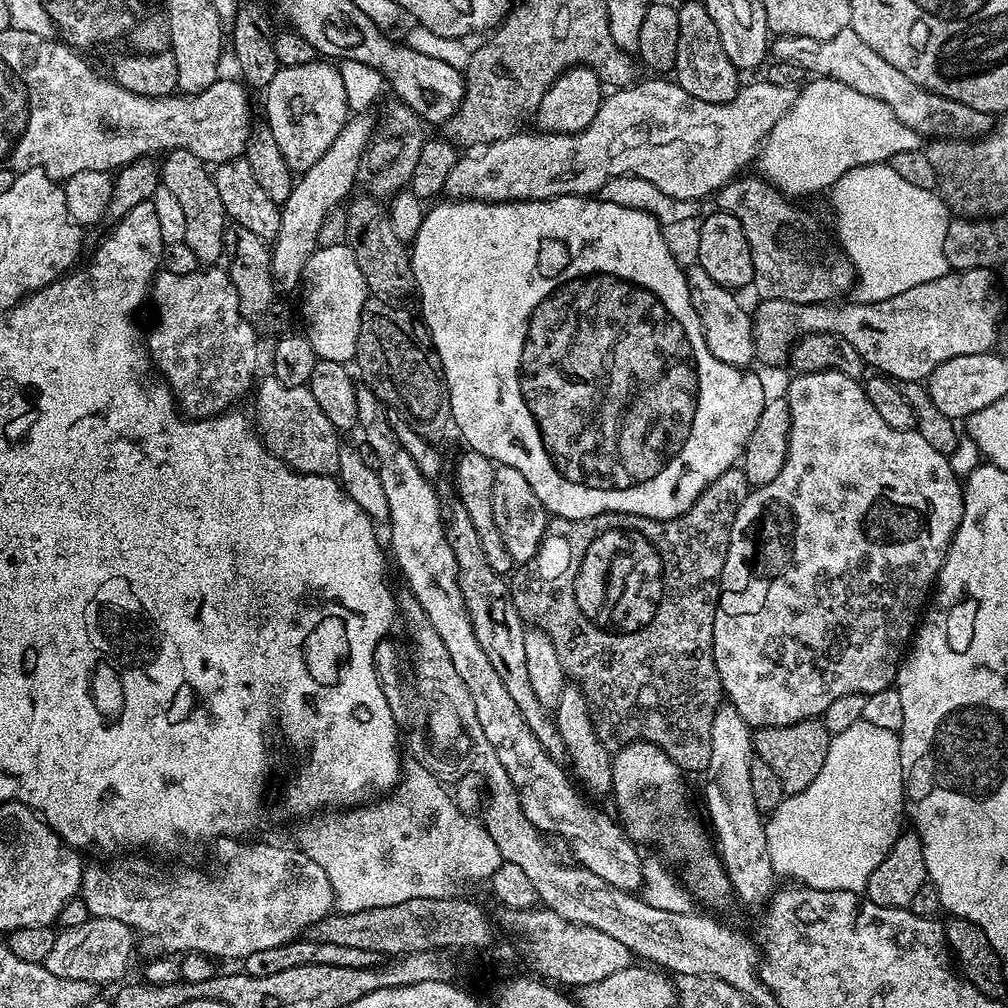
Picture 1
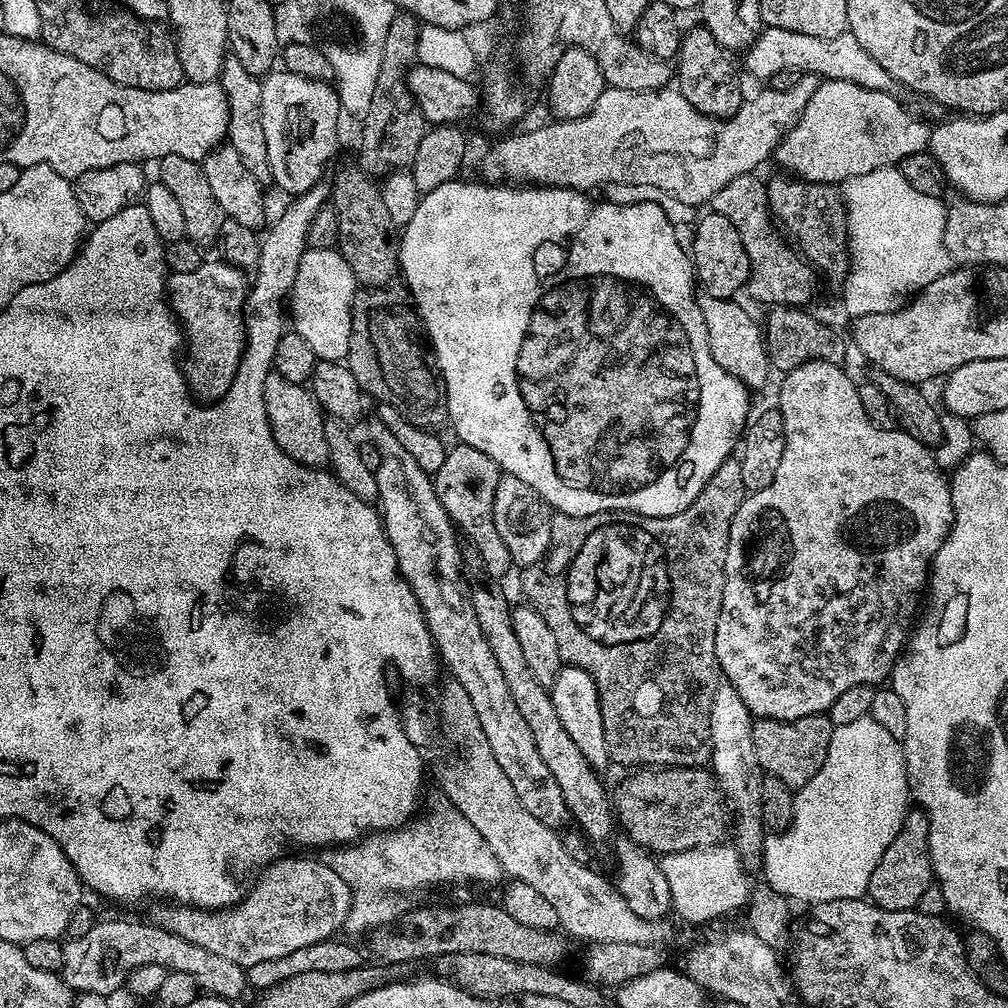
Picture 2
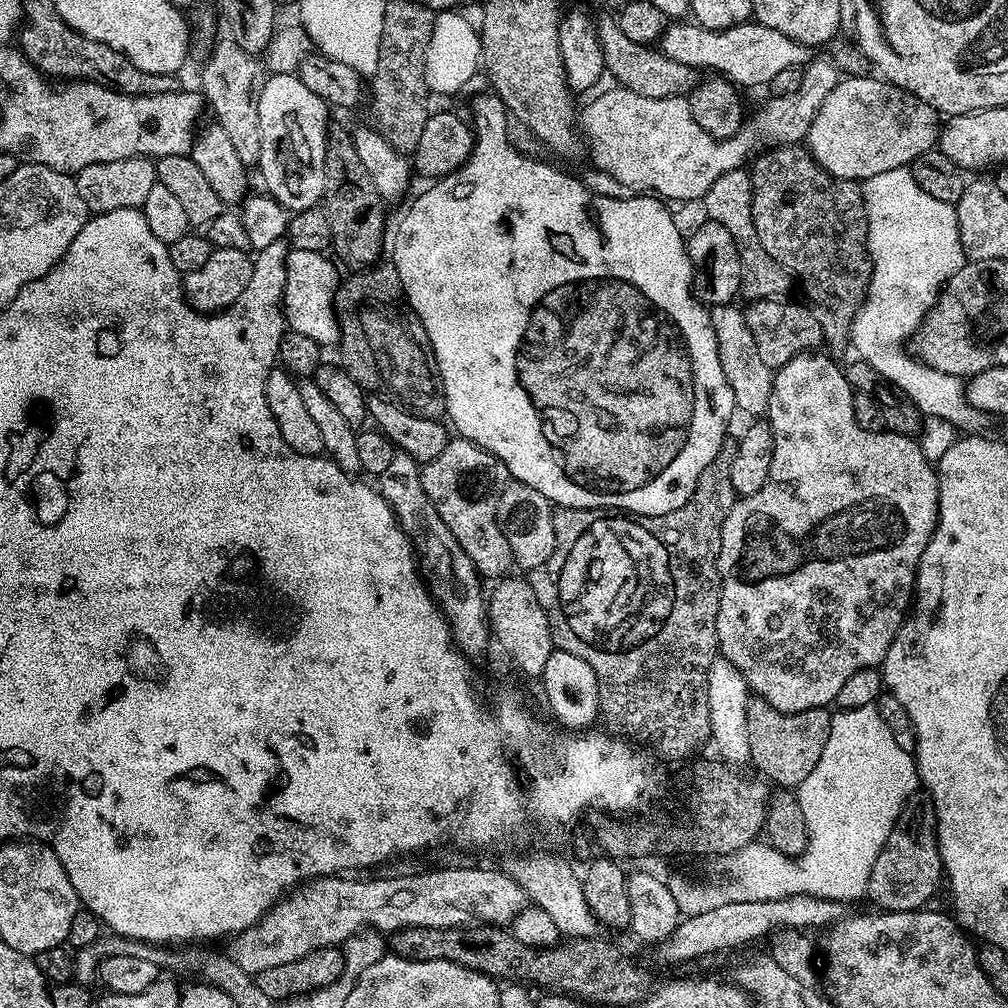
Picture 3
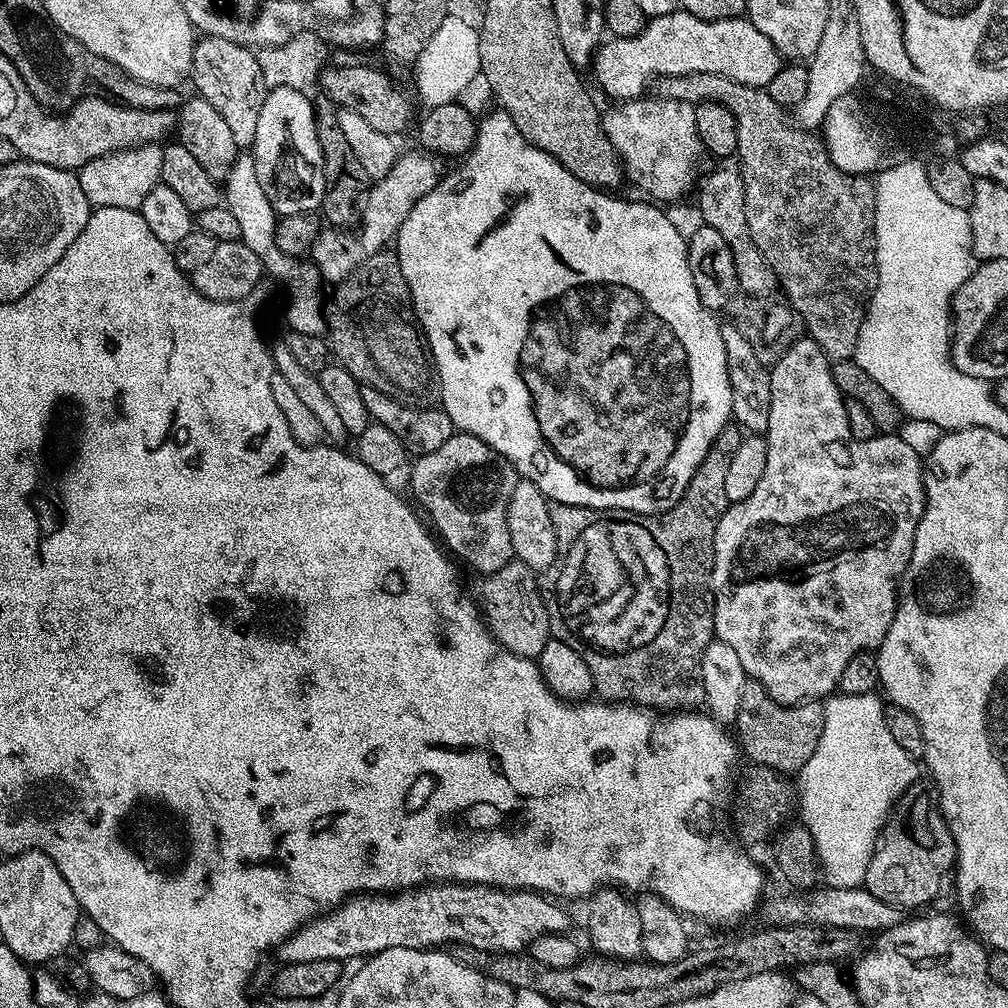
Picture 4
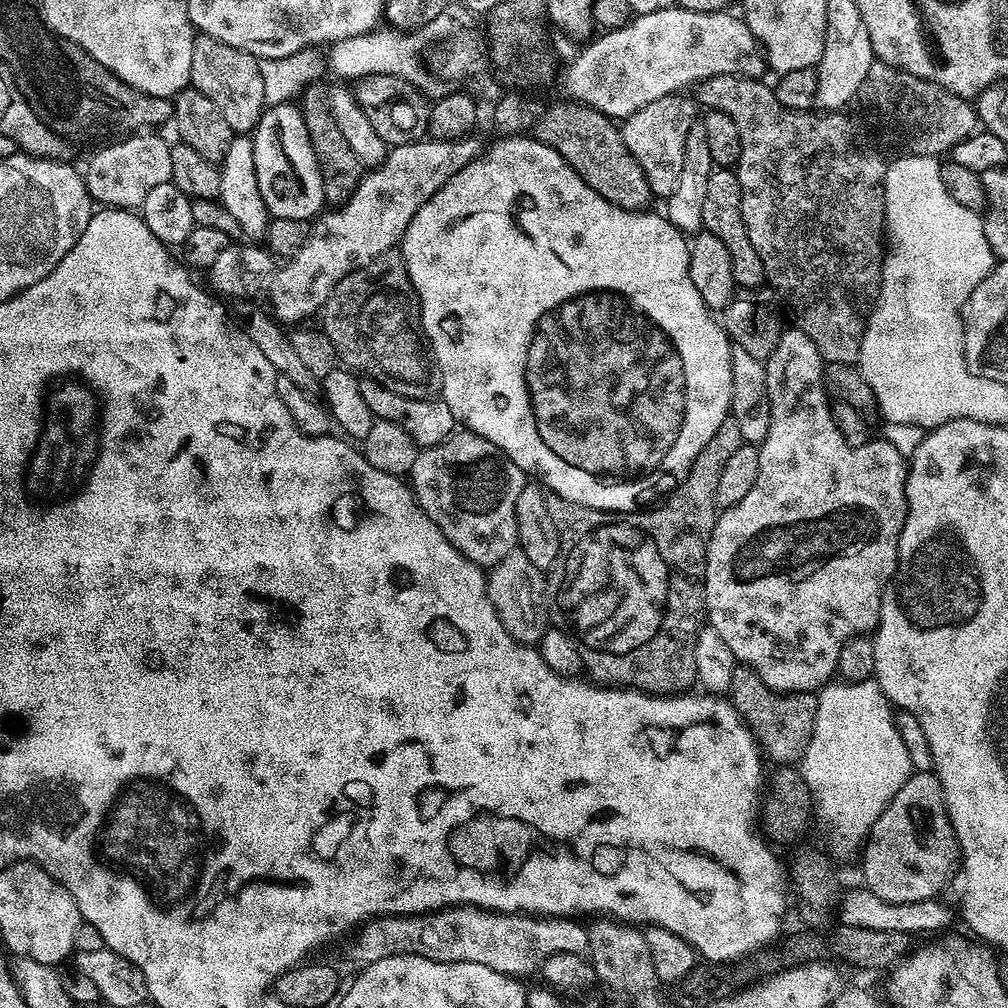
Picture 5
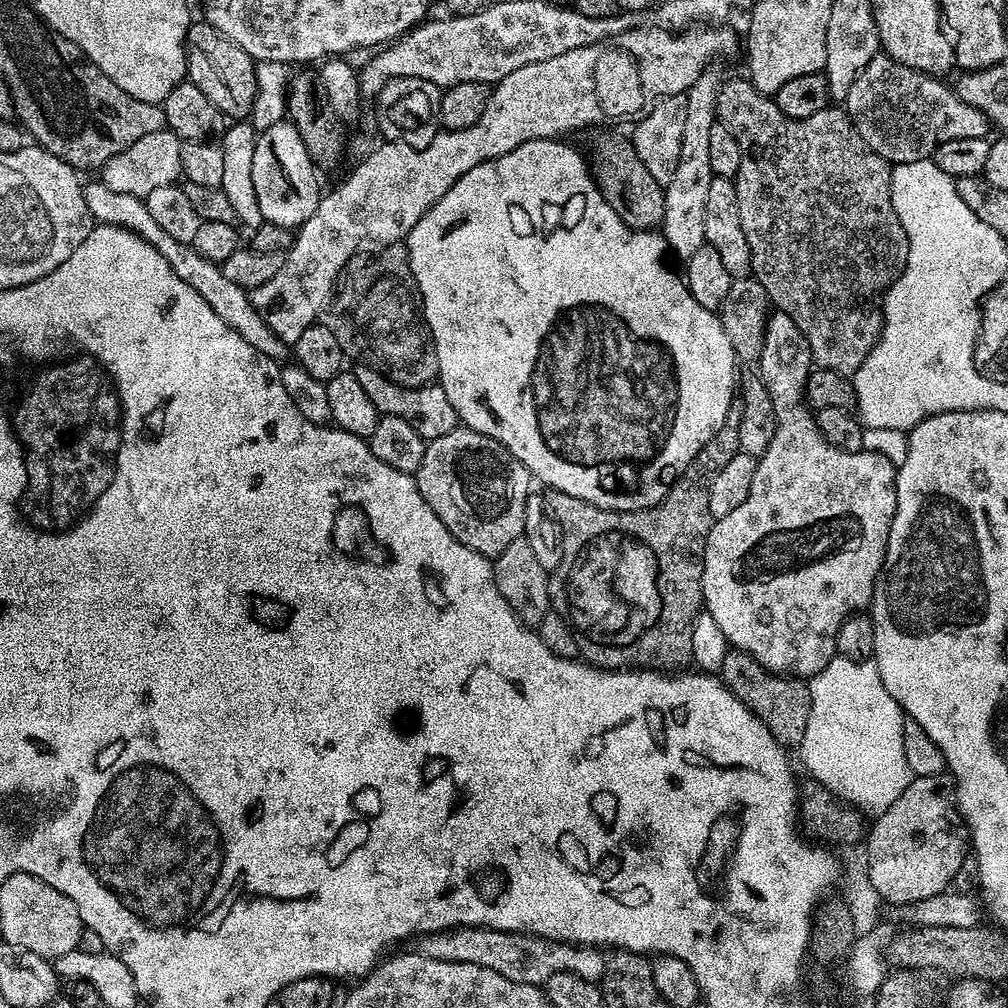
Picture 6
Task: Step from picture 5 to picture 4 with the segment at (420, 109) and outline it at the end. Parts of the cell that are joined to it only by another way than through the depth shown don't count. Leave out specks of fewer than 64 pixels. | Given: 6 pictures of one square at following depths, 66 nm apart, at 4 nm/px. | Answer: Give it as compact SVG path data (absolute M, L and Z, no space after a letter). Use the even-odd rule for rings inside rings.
M355 62L352 65L335 65L325 67L318 79L319 91L336 103L337 109L349 108L374 126L374 130L382 130L382 134L399 137L400 132L408 128L412 118L412 104L408 96L387 76L368 64Z

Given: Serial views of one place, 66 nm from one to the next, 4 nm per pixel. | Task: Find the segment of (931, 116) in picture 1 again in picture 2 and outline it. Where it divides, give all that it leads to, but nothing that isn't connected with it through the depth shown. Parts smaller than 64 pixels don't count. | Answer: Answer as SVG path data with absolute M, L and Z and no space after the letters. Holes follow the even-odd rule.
M765 27L743 56L749 74L760 82L774 78L774 74L779 74L781 70L794 70L826 80L854 82L854 86L866 86L866 90L892 92L898 84L898 81L863 48L858 38L854 38L854 34L849 31L838 34L834 38L814 38L814 34L798 34L798 30Z

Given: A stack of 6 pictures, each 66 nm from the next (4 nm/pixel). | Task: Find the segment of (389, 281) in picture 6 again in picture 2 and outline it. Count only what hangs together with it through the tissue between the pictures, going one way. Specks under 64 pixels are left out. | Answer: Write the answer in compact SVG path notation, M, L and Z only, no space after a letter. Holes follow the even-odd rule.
M391 287L357 291L352 308L352 333L346 359L358 386L380 404L394 406L419 428L440 430L449 423L448 399L436 353L426 343L420 317L411 303L403 304Z

